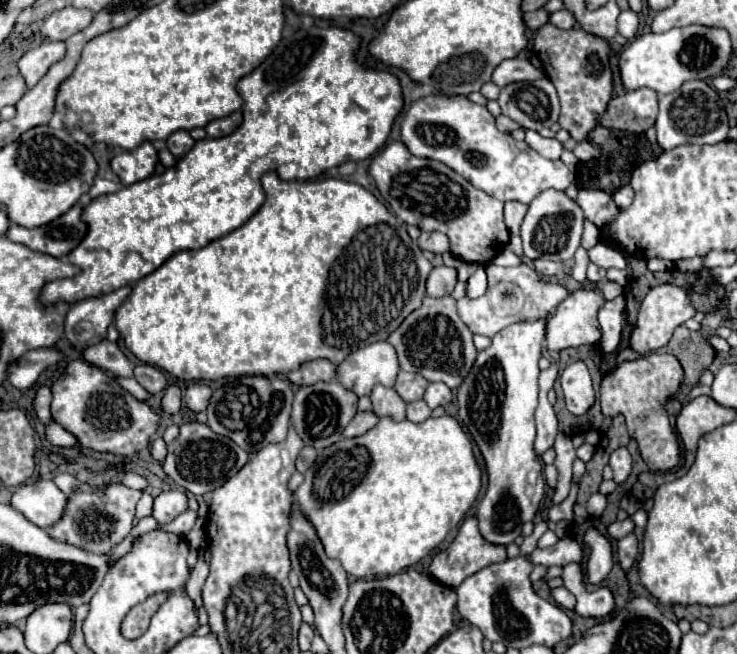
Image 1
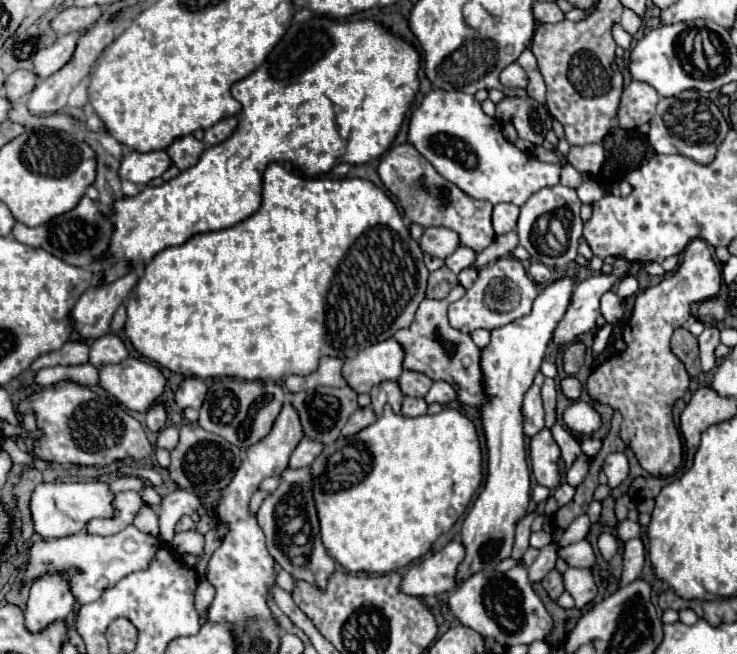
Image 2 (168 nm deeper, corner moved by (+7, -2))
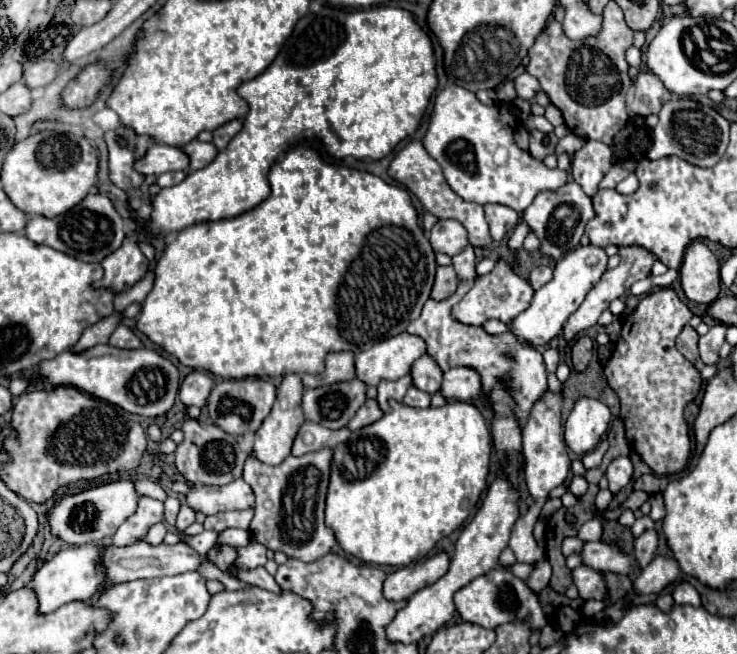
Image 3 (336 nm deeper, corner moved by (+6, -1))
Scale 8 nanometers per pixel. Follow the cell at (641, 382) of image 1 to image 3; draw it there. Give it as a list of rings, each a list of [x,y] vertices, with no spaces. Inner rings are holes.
[[[659,289],[645,299],[641,299],[639,307],[633,311],[631,317],[623,323],[621,341],[617,341],[617,347],[605,365],[605,377],[611,389],[621,399],[621,419],[625,423],[625,433],[629,445],[641,455],[641,459],[659,475],[673,475],[679,473],[689,459],[691,453],[691,439],[689,439],[689,425],[683,417],[685,405],[691,403],[703,385],[703,379],[699,371],[693,367],[691,361],[687,361],[675,347],[675,339],[681,333],[681,329],[689,323],[693,313],[687,305],[679,301],[673,289]]]

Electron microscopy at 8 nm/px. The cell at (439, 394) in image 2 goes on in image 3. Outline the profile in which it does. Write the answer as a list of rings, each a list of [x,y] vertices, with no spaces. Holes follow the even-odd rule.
[[[453,367],[443,375],[441,393],[445,395],[445,399],[477,399],[483,393],[481,377],[471,367]]]

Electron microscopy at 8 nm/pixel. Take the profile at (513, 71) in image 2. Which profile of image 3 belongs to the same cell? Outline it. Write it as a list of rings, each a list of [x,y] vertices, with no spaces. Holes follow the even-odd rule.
[[[523,73],[515,79],[515,89],[517,89],[517,97],[523,101],[533,101],[535,95],[541,91],[541,85],[537,83],[537,79],[529,73]]]

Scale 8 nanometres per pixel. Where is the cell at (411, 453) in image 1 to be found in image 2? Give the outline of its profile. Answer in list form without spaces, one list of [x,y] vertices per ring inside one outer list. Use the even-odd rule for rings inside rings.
[[[386,406],[384,414],[374,424],[370,424],[368,428],[360,430],[358,434],[354,434],[350,438],[340,436],[334,444],[326,446],[320,452],[320,456],[312,462],[310,474],[312,474],[312,494],[314,494],[314,502],[316,502],[316,510],[318,510],[320,534],[322,534],[322,542],[324,542],[324,548],[328,550],[328,554],[350,574],[358,574],[358,572],[388,574],[388,572],[408,566],[412,560],[424,556],[432,548],[434,540],[440,534],[448,532],[454,526],[454,522],[464,514],[468,502],[472,500],[474,492],[478,490],[478,486],[482,482],[482,452],[480,452],[480,442],[478,442],[474,424],[456,410],[444,408],[440,414],[434,414],[434,416],[426,414],[426,416],[418,416],[418,418],[406,418],[402,414],[394,414],[390,410],[390,406]]]

